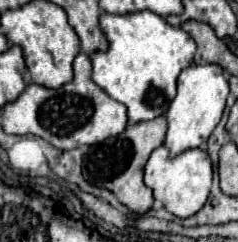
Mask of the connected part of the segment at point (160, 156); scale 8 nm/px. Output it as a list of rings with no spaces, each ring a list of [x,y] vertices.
[[[161,145],[151,153],[145,165],[145,185],[153,191],[153,197],[177,217],[191,217],[205,205],[211,189],[211,175],[211,159],[203,149],[189,149],[171,159],[169,151]]]

